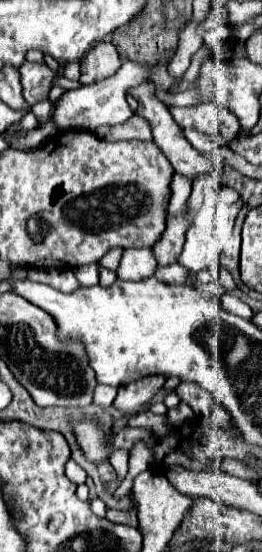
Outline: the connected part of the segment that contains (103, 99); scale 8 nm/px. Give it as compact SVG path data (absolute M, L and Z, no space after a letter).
M125 59L121 69L115 75L111 75L111 77L107 77L103 81L91 83L91 85L81 85L75 91L67 91L61 97L61 101L57 103L51 119L57 123L57 127L61 131L69 131L69 129L95 131L101 125L121 125L133 115L133 111L127 105L125 97L127 97L129 89L133 89L135 85L143 85L143 81L153 81L151 69L147 65L143 65L143 63L139 63L139 61Z

